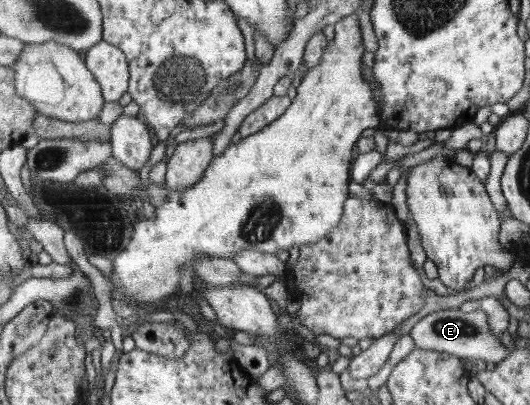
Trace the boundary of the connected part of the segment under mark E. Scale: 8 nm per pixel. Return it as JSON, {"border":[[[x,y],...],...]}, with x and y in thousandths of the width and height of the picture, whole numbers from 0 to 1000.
{"border":[[[866,763],[811,770],[781,798],[774,827],[785,862],[838,869],[868,886],[898,886],[906,901],[919,894],[942,899],[964,867],[958,840],[925,822],[917,778],[902,763],[887,770],[870,770]]]}

